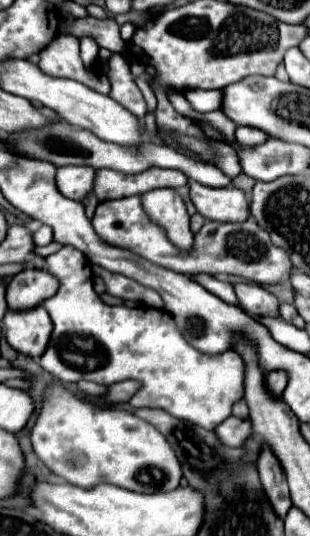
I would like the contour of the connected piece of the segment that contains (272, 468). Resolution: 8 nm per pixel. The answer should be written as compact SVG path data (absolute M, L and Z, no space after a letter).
M267 445L261 447L261 457L257 459L257 467L259 467L259 475L261 475L261 485L269 497L275 513L283 519L289 511L289 505L293 505L293 503L289 499L285 471Z

